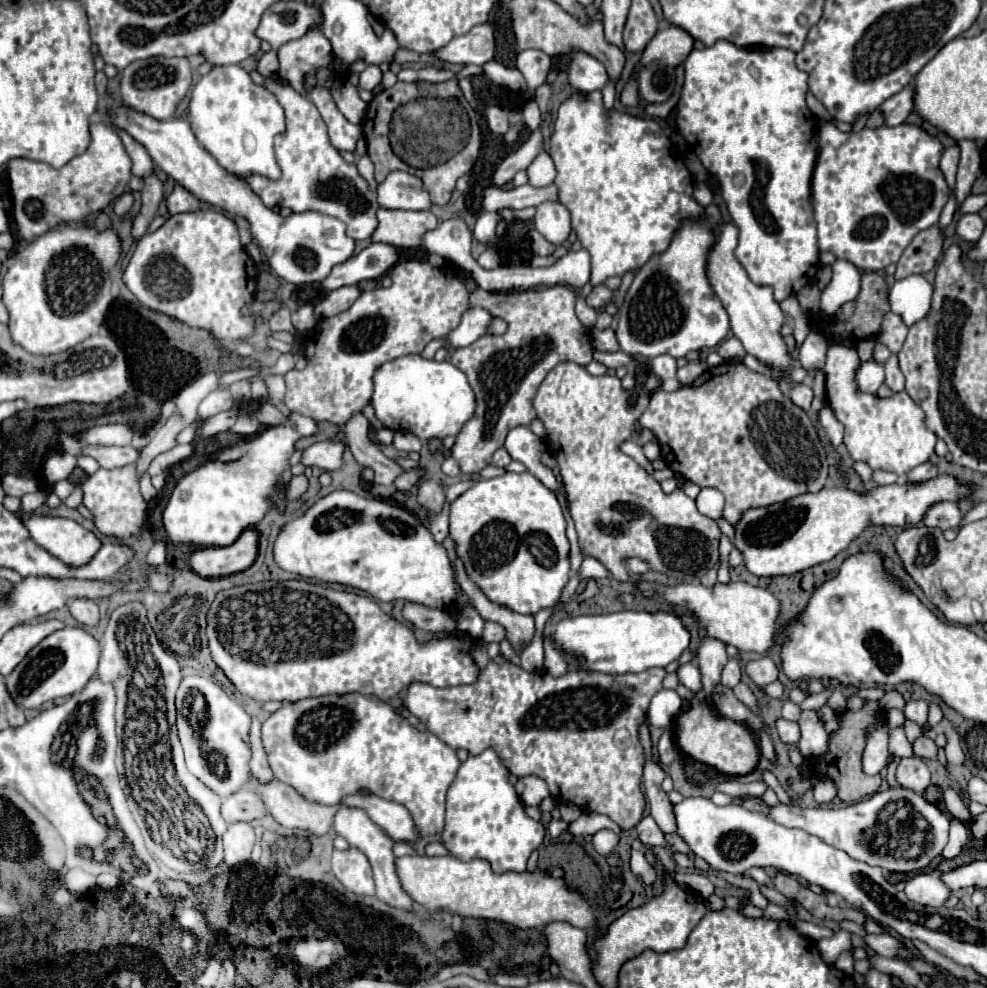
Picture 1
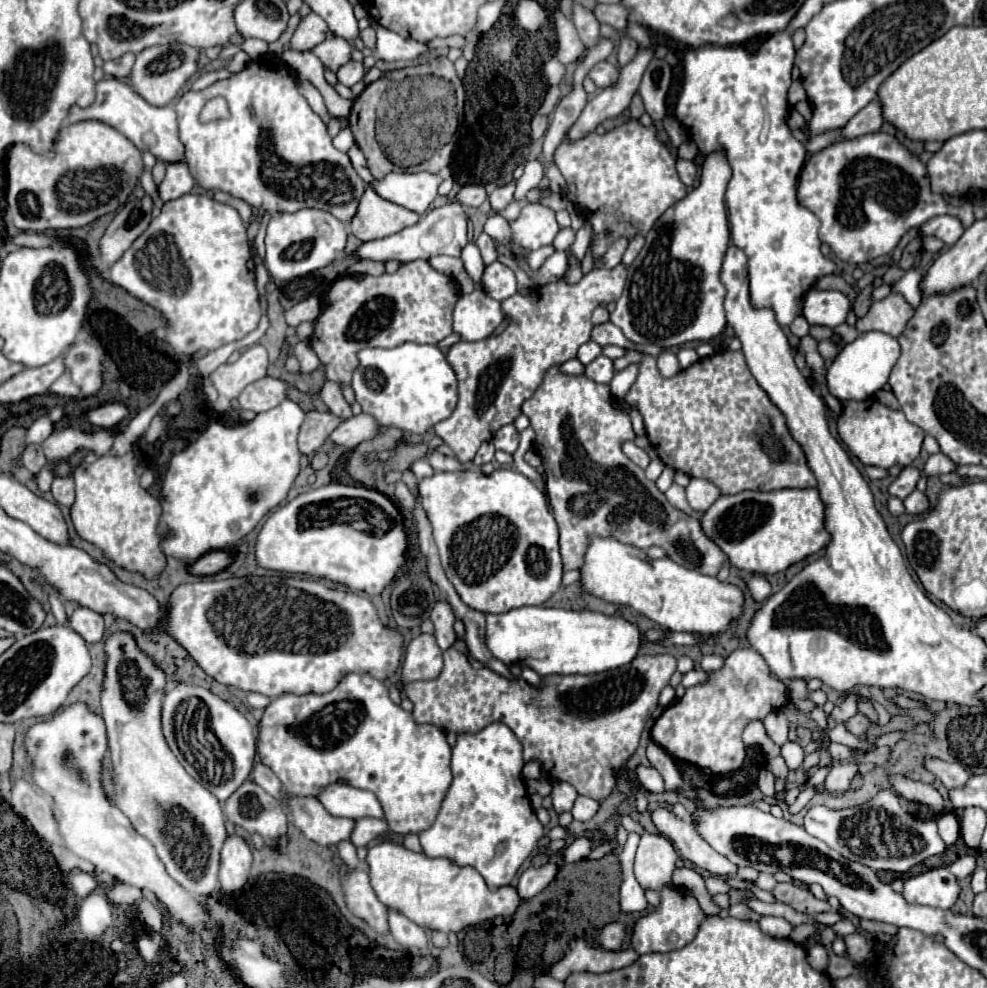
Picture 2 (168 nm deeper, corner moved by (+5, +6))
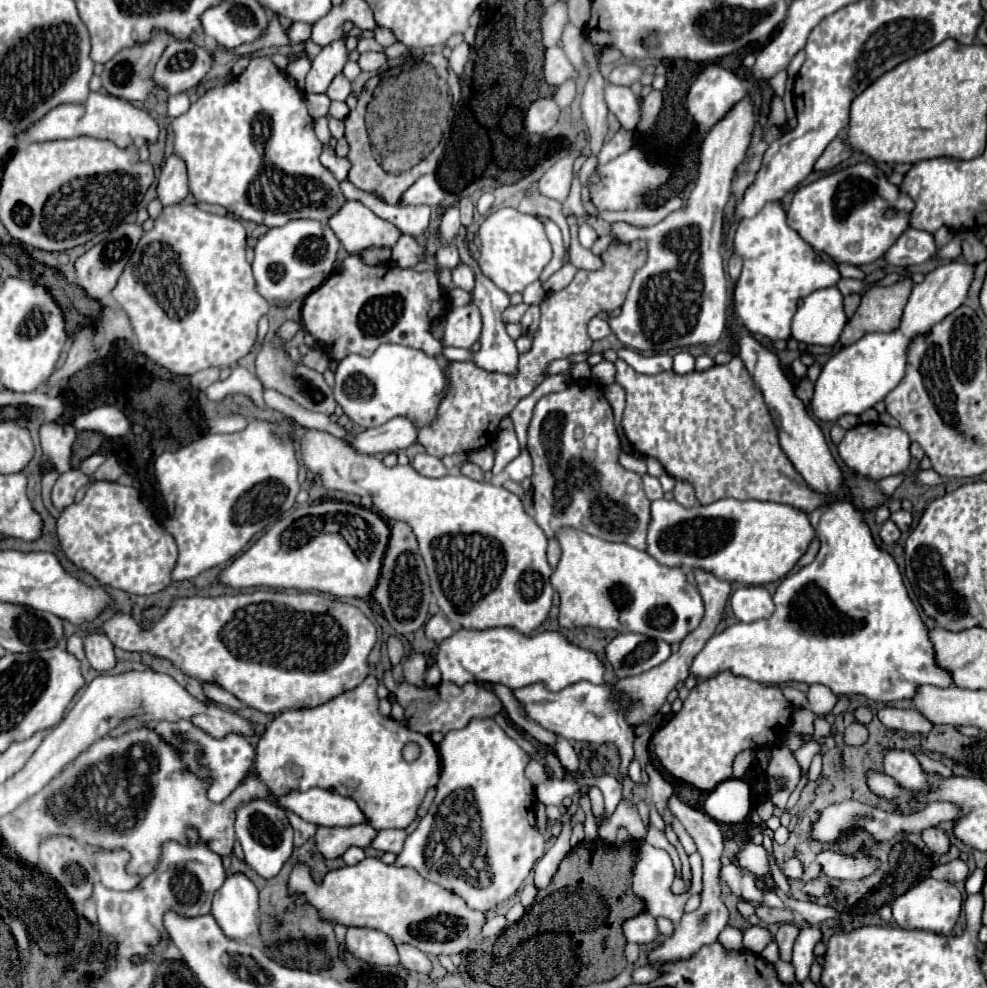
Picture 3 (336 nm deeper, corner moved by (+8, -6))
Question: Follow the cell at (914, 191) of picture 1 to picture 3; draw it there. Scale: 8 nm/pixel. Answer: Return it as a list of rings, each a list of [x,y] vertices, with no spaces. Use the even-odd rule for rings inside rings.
[[[857,163],[795,191],[787,209],[787,225],[795,229],[815,251],[827,253],[835,261],[849,265],[871,263],[895,243],[909,227],[913,201],[891,185],[887,177],[869,163]],[[885,209],[897,209],[895,217],[885,217]]]

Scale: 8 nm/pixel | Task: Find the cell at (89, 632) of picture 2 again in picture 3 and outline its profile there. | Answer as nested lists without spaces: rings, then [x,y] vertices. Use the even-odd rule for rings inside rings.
[[[91,633],[85,637],[85,653],[95,671],[109,671],[115,667],[115,653],[113,643],[107,639],[107,635]]]

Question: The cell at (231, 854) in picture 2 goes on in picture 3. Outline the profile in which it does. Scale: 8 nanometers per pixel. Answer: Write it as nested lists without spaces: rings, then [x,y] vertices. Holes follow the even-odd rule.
[[[241,873],[225,879],[213,897],[211,915],[229,939],[245,941],[259,933],[257,887]]]

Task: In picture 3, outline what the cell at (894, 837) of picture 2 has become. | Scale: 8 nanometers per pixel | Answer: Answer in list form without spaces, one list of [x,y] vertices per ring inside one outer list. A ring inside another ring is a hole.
[[[821,851],[819,863],[823,865],[825,875],[831,877],[831,879],[837,879],[837,881],[869,877],[881,865],[879,859],[873,859],[865,851],[861,851],[853,857],[845,857],[845,855],[839,855],[839,853],[833,853],[833,851]]]

